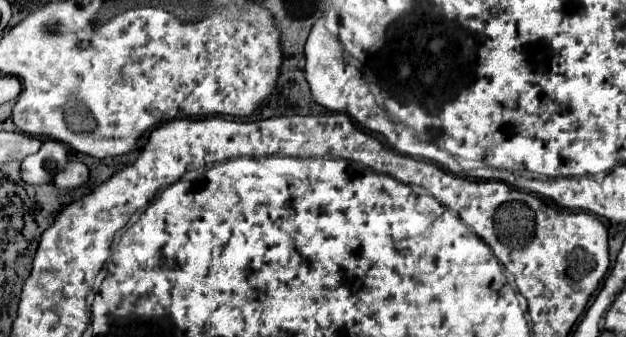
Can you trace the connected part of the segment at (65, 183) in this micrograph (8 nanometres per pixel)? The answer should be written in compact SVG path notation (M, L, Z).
M70 162L66 166L66 172L60 172L54 178L54 184L56 184L56 188L72 190L72 188L82 186L86 180L88 180L88 168L82 162Z

